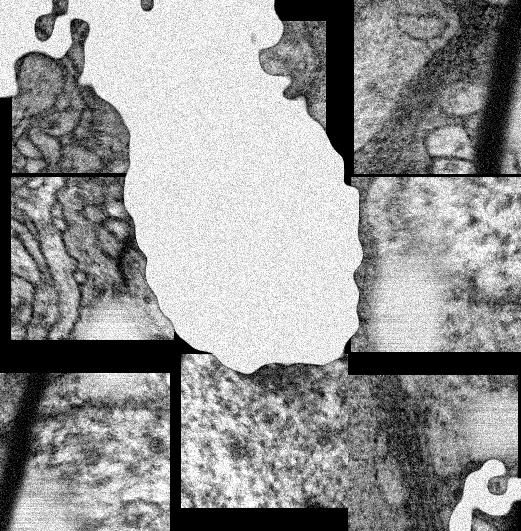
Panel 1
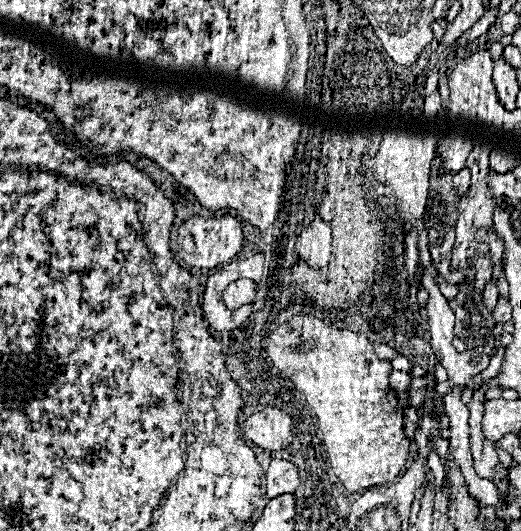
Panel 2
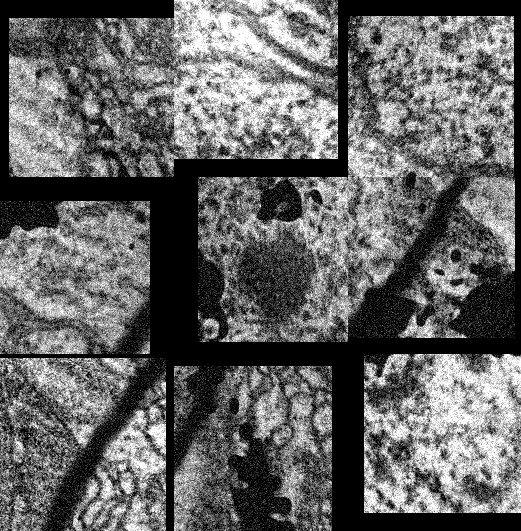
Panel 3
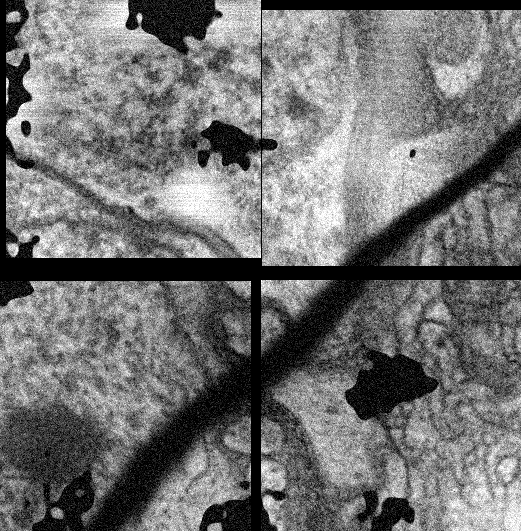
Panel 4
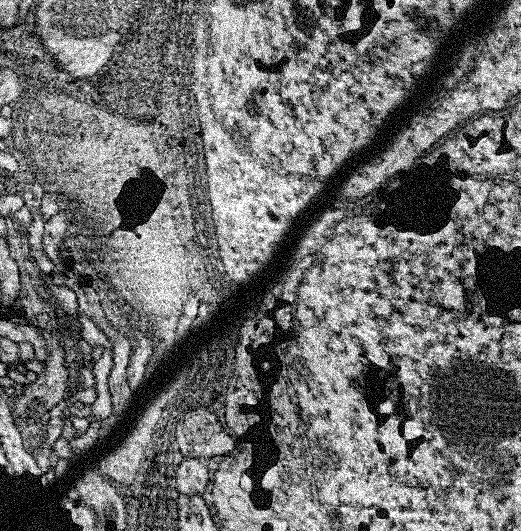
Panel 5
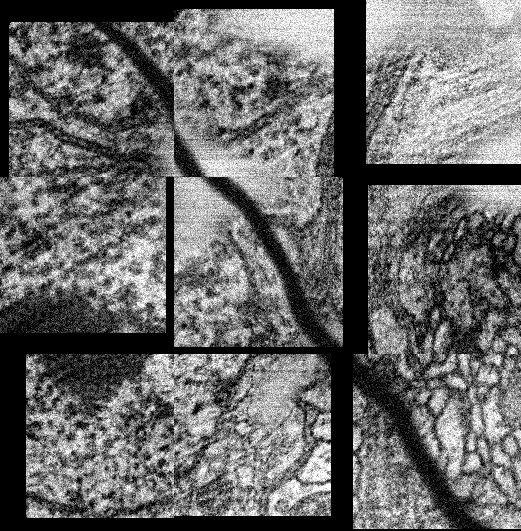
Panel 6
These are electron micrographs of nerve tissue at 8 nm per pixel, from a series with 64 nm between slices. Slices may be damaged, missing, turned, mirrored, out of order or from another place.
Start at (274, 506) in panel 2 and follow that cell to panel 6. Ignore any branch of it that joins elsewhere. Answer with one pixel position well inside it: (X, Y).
(320, 467)

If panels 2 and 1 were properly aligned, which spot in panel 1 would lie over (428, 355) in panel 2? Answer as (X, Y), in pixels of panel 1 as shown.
(70, 195)

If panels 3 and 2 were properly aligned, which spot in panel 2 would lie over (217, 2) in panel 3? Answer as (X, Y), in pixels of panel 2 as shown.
(14, 105)

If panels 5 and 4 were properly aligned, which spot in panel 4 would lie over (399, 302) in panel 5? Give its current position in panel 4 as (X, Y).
(108, 361)

